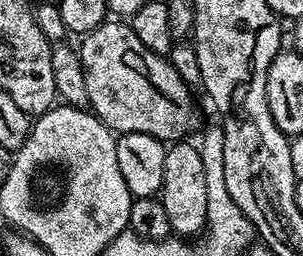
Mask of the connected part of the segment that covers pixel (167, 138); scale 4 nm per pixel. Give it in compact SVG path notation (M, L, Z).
M109 18L78 44L86 78L87 107L113 133L150 134L161 142L176 142L192 128L189 85L174 70L171 59L157 56L134 34L131 23Z

